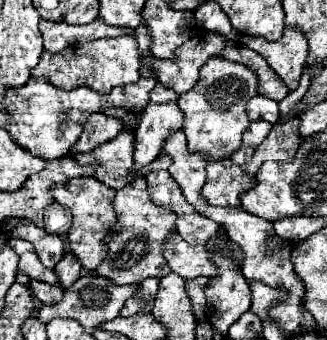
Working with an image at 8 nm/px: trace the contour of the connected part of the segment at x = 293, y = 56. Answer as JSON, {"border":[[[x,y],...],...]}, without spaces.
{"border":[[[285,27],[283,37],[275,43],[261,37],[241,37],[241,43],[263,55],[269,67],[285,81],[291,91],[299,85],[299,77],[309,55],[309,45],[297,27]]]}

